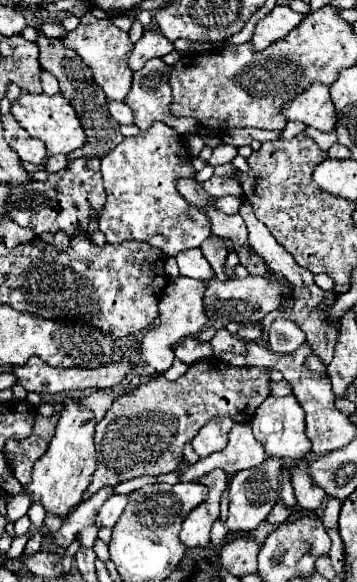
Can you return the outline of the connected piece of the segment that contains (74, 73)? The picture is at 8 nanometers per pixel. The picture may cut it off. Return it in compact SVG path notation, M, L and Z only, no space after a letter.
M43 33L39 35L37 45L39 45L39 63L41 63L41 67L57 77L63 97L75 107L75 111L79 115L79 121L81 121L81 125L87 133L87 143L77 151L79 153L77 157L95 157L95 147L115 147L121 139L119 123L107 113L107 97L91 81L91 71L87 71L81 57L75 51L63 49L61 39L49 39Z

